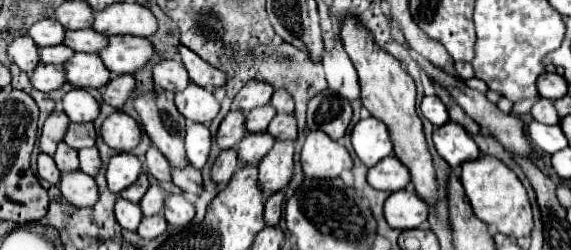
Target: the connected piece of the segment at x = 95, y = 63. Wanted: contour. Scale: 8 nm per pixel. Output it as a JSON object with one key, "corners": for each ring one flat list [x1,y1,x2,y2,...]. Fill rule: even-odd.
{"corners":[[75,53,71,61,65,63,67,67,67,81,75,87,105,87,109,83,111,73,103,67,101,57,95,53]]}

